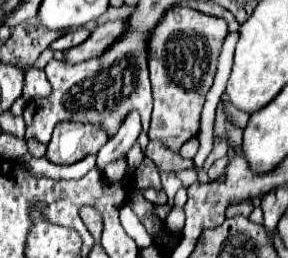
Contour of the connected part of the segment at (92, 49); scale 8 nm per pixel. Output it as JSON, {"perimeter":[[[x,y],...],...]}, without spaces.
{"perimeter":[[[113,21],[113,23],[99,25],[89,35],[89,39],[85,43],[63,51],[63,55],[65,55],[63,61],[69,63],[69,65],[75,65],[75,63],[81,63],[81,61],[85,61],[89,57],[99,55],[99,51],[105,51],[123,33],[123,27],[125,27],[125,21]]]}

